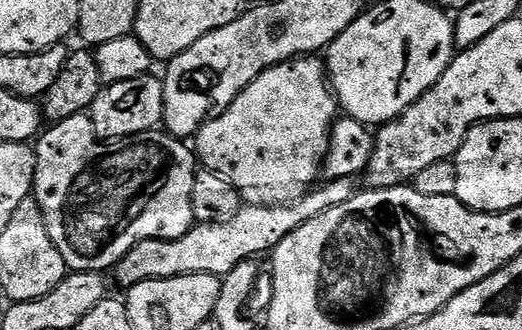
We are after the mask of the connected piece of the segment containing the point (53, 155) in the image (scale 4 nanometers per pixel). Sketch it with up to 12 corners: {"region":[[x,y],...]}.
{"region":[[87,113],[34,146],[33,196],[68,270],[114,270],[196,224],[197,157]]}

